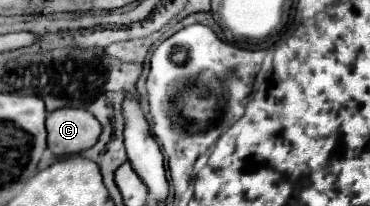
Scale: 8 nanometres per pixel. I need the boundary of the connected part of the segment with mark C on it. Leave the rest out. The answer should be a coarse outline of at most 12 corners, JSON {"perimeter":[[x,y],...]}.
{"perimeter":[[56,109],[46,119],[54,155],[98,141],[100,123],[86,109]]}

